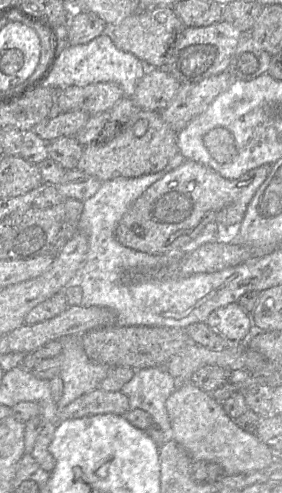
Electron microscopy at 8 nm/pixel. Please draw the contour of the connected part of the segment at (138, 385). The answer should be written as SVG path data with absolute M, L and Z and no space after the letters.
M144 368L120 390L129 399L129 408L142 409L164 433L164 442L173 439L172 425L165 407L167 398L176 390L176 379L164 368Z

